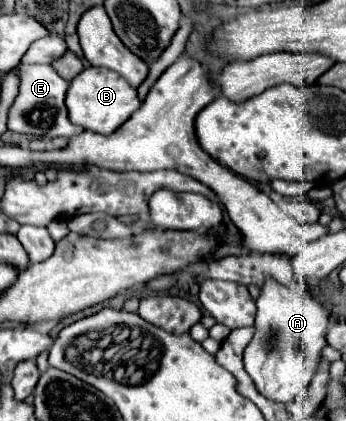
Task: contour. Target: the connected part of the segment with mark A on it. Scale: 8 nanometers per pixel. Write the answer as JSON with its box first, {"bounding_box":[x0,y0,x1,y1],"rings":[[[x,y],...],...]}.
{"bounding_box":[243,280,329,402],"rings":[[[275,280],[265,282],[257,298],[255,336],[243,352],[243,364],[257,390],[273,402],[293,402],[307,396],[307,388],[319,368],[321,350],[327,346],[329,316],[319,300],[311,300],[301,288],[287,288]]]}

